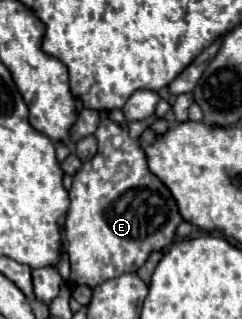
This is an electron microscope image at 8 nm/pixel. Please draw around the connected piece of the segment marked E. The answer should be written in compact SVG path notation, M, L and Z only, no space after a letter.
M108 118L100 122L96 130L98 152L92 160L84 162L76 172L70 188L70 210L64 222L68 256L70 256L70 284L86 284L90 288L116 278L124 272L138 272L138 268L148 260L152 252L160 252L172 244L182 216L178 212L176 200L164 182L148 170L148 158L140 148L140 142L130 138L118 124Z

